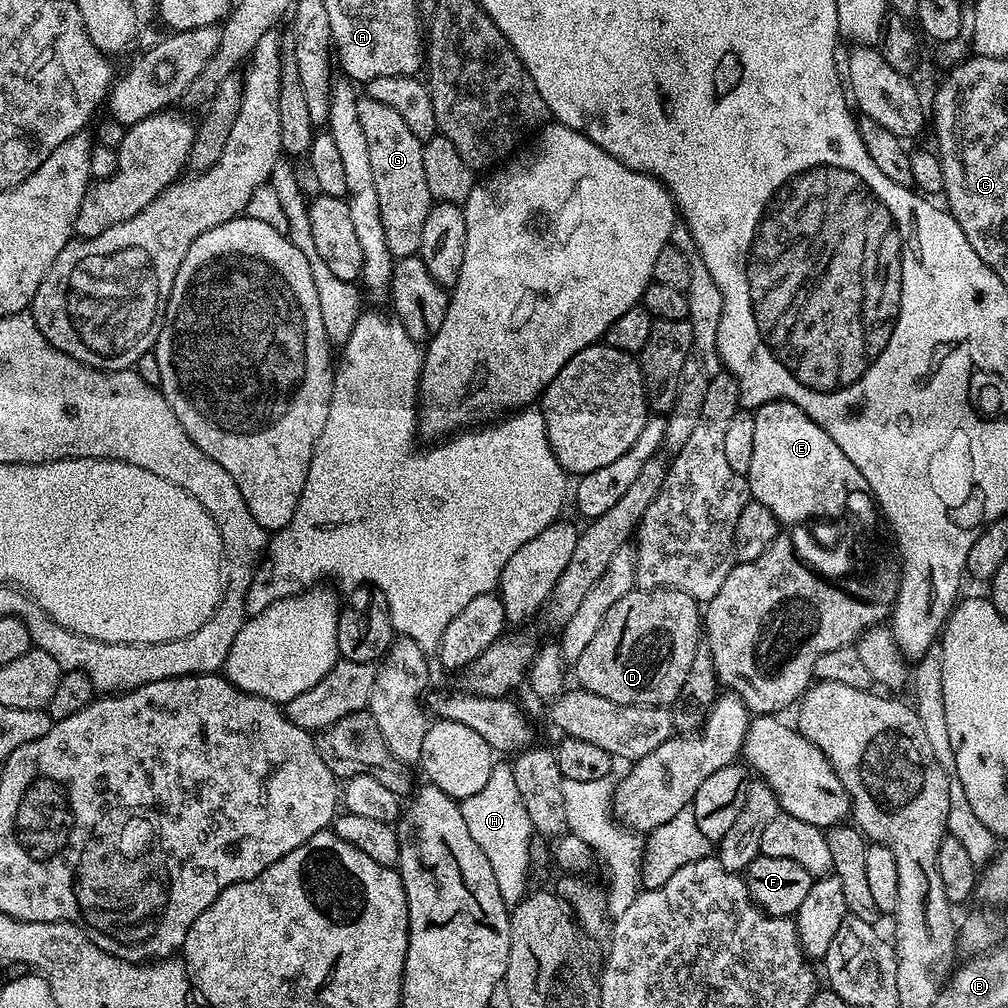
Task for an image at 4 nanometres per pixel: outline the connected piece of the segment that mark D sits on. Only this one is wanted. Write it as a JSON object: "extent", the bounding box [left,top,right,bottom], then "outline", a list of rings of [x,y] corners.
{"extent":[574,588,702,706],"outline":[[[646,588],[643,590],[633,590],[627,592],[622,598],[618,598],[618,602],[614,602],[614,606],[610,606],[610,610],[606,614],[606,618],[602,618],[602,626],[598,626],[598,630],[594,630],[594,638],[590,638],[586,650],[582,650],[582,658],[574,661],[576,668],[575,683],[581,688],[585,688],[590,694],[598,694],[598,698],[608,698],[610,702],[618,702],[619,704],[658,704],[661,706],[671,706],[678,698],[682,684],[686,680],[686,674],[690,671],[690,662],[693,661],[696,649],[701,645],[702,638],[702,608],[696,599],[690,594],[686,594],[677,588]]]}

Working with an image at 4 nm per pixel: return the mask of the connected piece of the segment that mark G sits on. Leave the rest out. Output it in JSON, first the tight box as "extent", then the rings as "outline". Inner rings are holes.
{"extent":[358,94,434,258],"outline":[[[366,94],[358,99],[358,122],[362,122],[366,146],[370,150],[370,170],[374,170],[378,210],[382,210],[389,252],[393,258],[417,255],[422,242],[422,226],[426,226],[428,211],[434,203],[423,170],[423,143],[395,110],[382,106],[382,102],[374,102],[374,98]]]}

